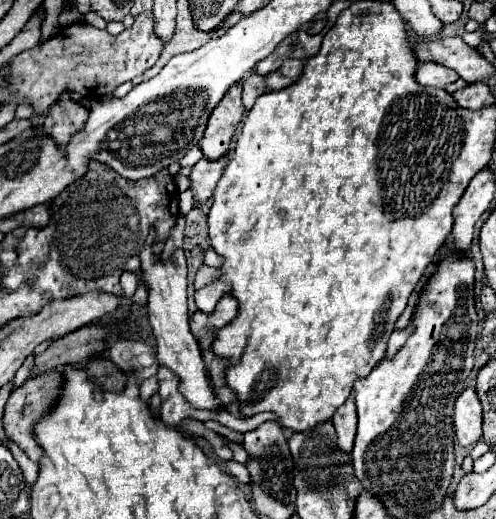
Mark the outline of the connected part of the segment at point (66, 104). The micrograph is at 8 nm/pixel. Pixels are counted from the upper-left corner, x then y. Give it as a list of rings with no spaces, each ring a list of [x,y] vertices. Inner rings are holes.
[[[62,93],[56,105],[50,107],[42,131],[56,141],[58,147],[66,147],[70,137],[76,135],[86,125],[88,109],[74,103],[68,93]]]

